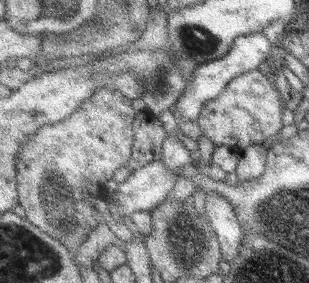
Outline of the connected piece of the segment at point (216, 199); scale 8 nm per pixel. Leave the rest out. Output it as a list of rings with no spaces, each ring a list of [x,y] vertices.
[[[209,194],[205,199],[205,210],[213,231],[218,235],[225,263],[230,263],[242,253],[245,239],[244,227],[238,220],[235,207],[221,194]]]

